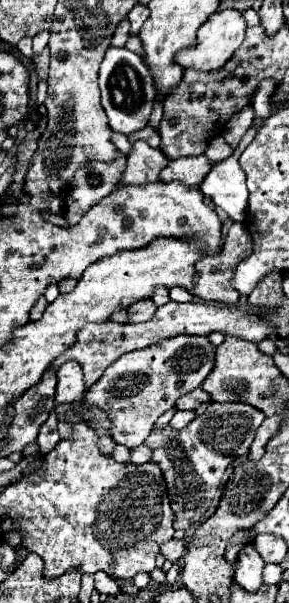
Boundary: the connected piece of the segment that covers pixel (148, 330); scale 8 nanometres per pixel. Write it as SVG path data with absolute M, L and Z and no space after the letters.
M169 301L163 307L159 307L155 317L151 321L147 321L147 323L127 323L127 325L119 325L119 323L113 323L113 321L87 323L79 331L81 337L77 337L77 345L73 345L69 351L65 351L63 355L56 358L51 367L53 371L57 372L63 363L79 361L83 365L85 391L89 391L89 387L99 381L103 371L111 363L115 363L123 353L149 347L149 345L153 345L153 343L157 343L161 339L169 339L169 337L175 337L175 335L209 335L213 331L219 331L223 335L241 337L241 339L255 341L255 343L267 339L273 333L269 323L259 313L255 313L255 311L243 311L239 307L227 307L227 305L175 303L175 301Z

